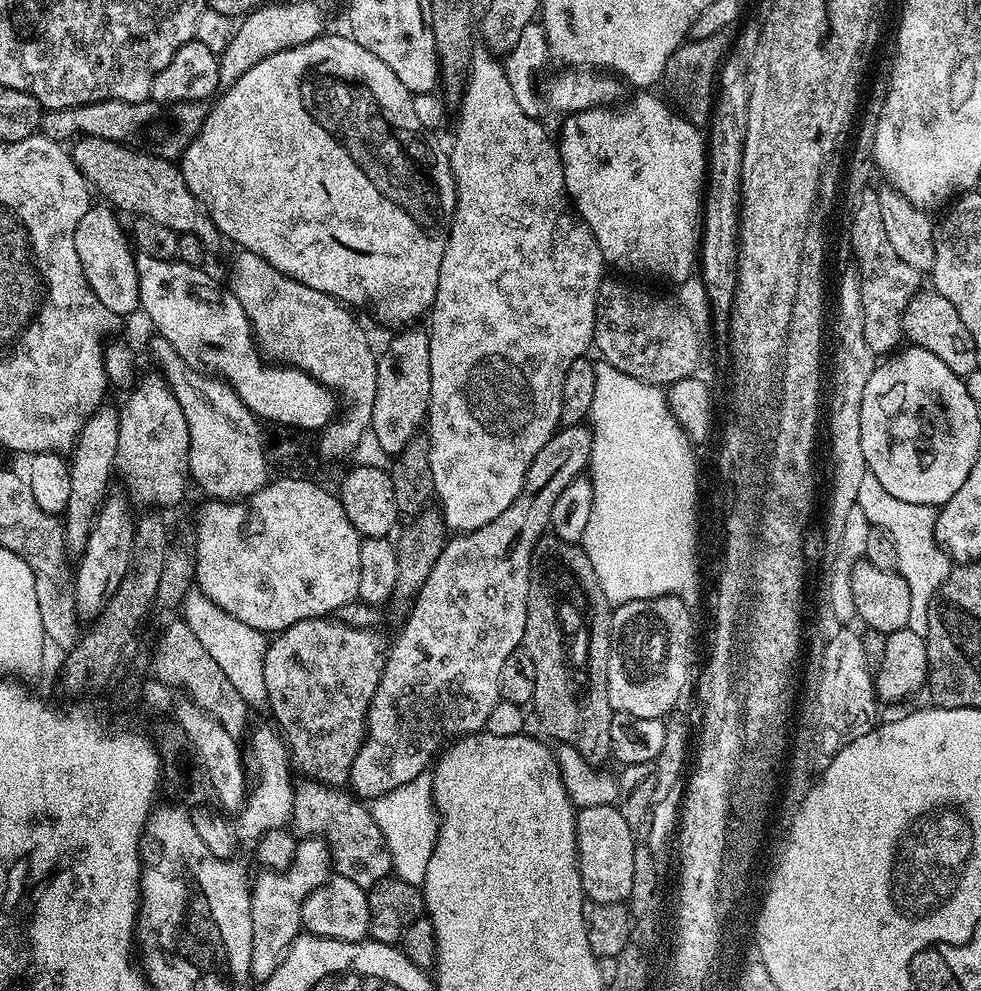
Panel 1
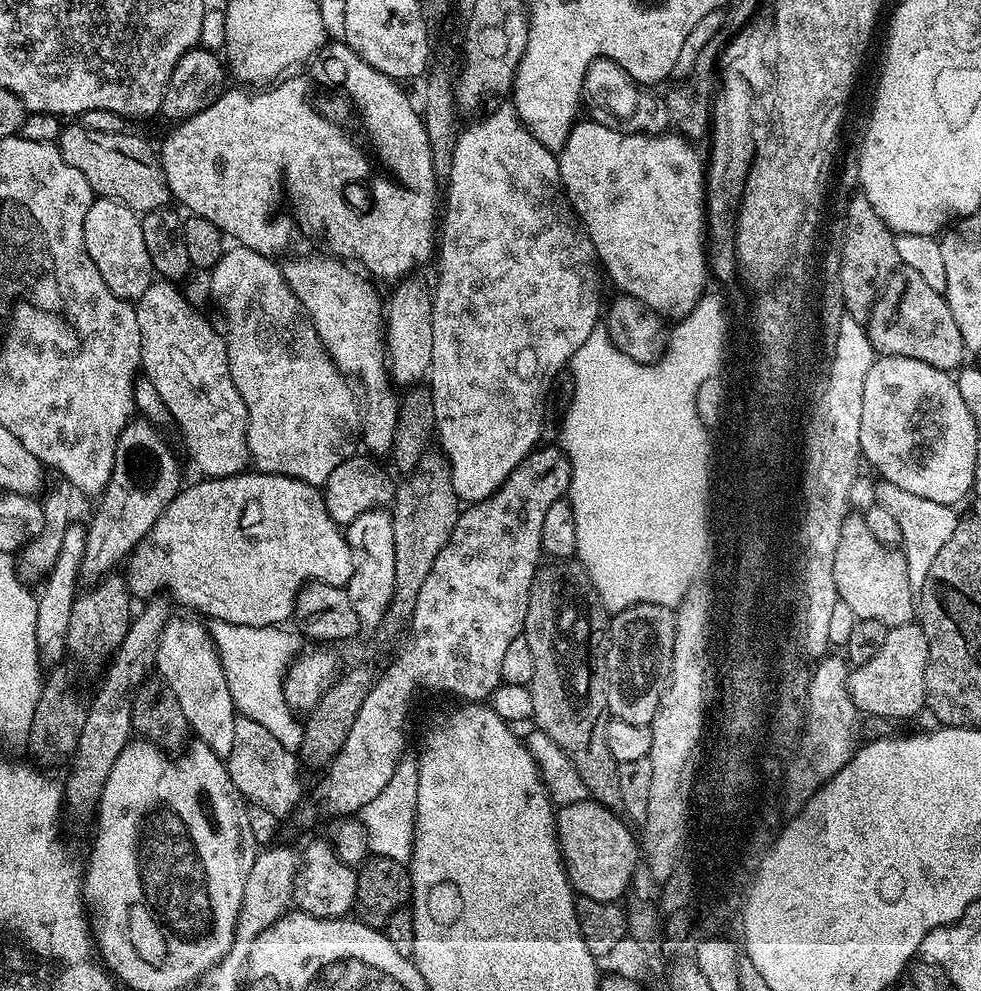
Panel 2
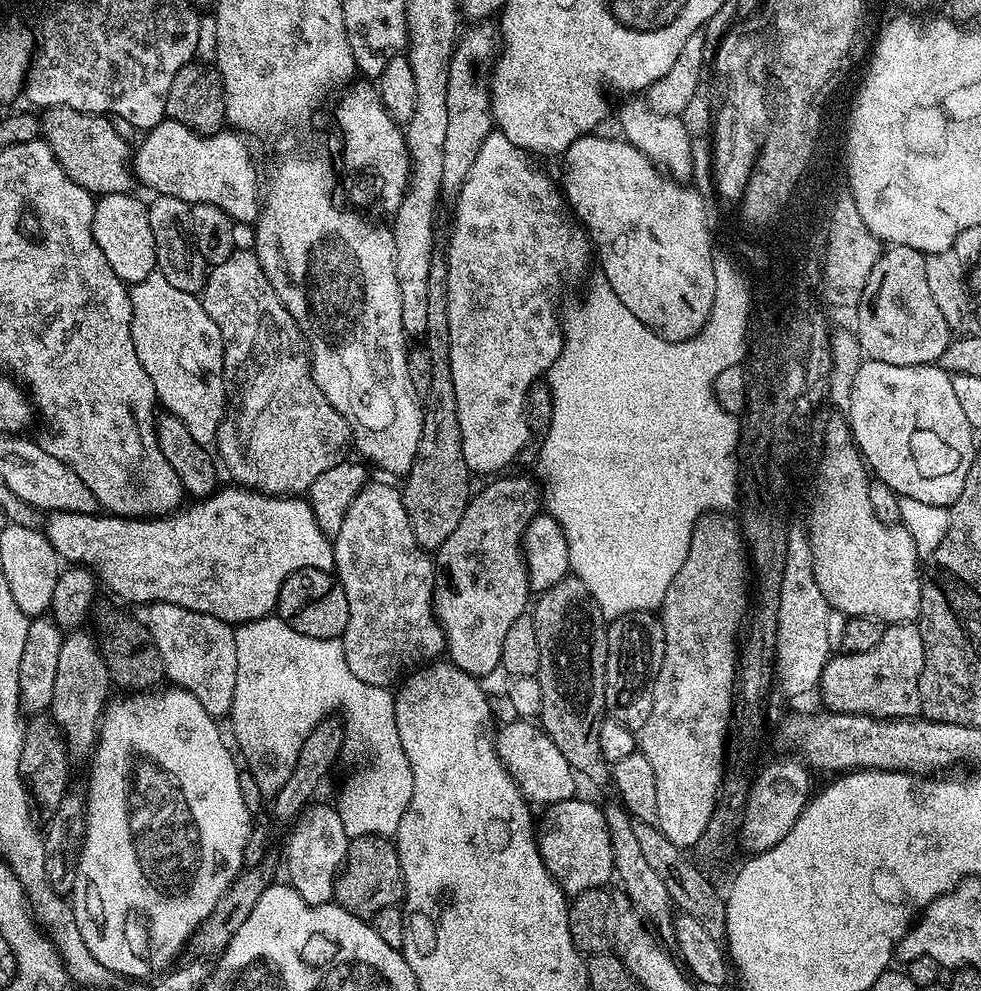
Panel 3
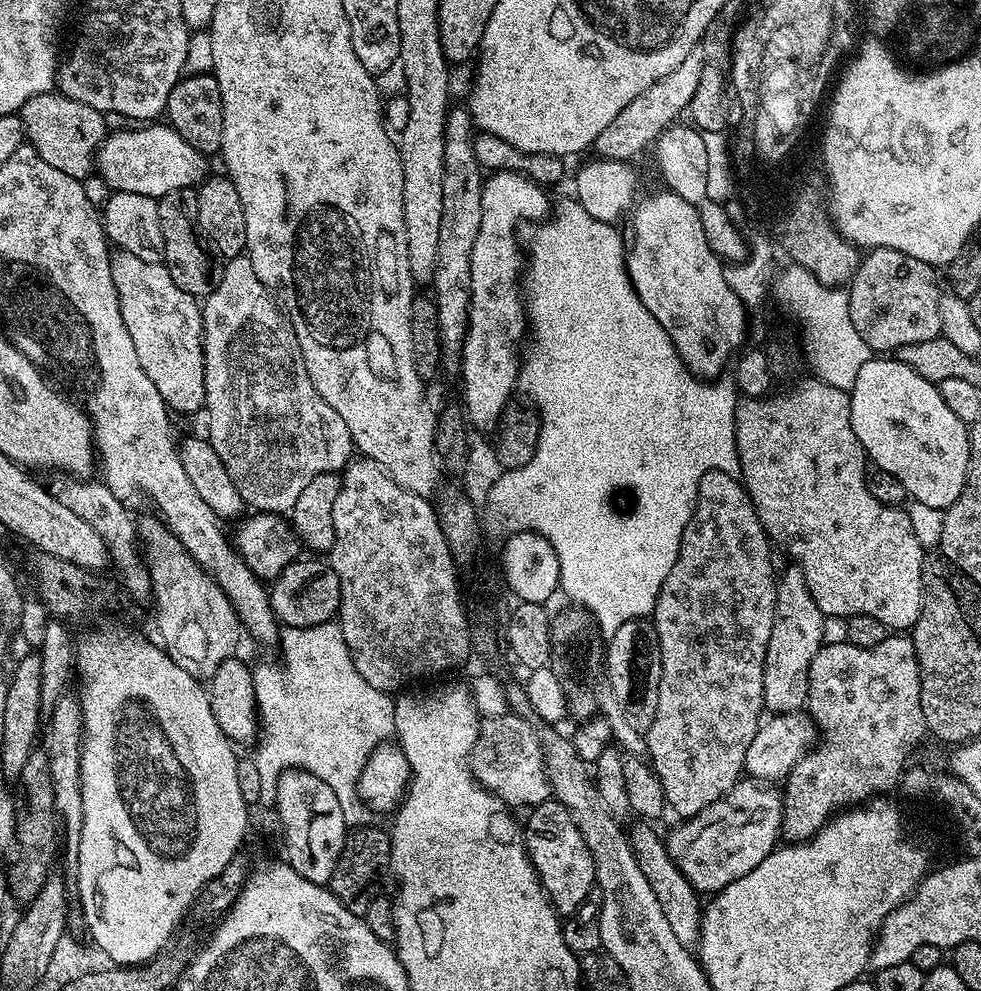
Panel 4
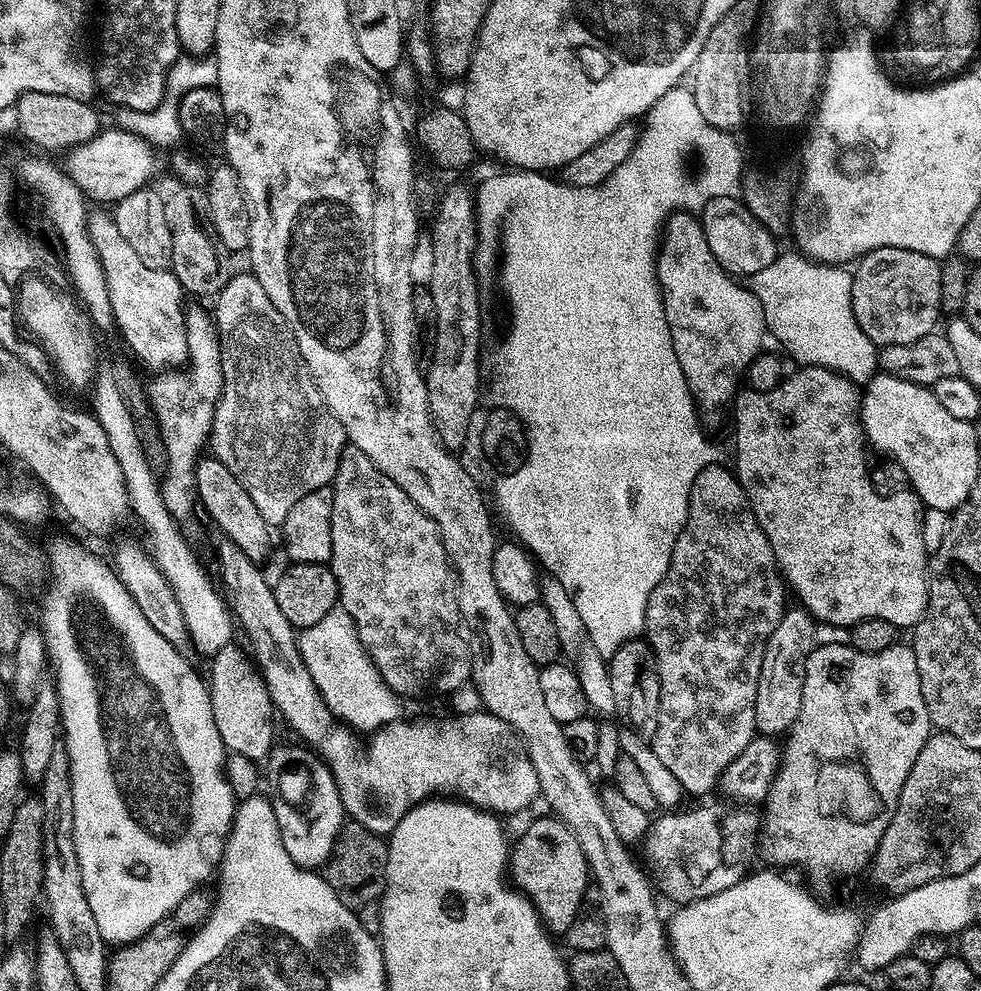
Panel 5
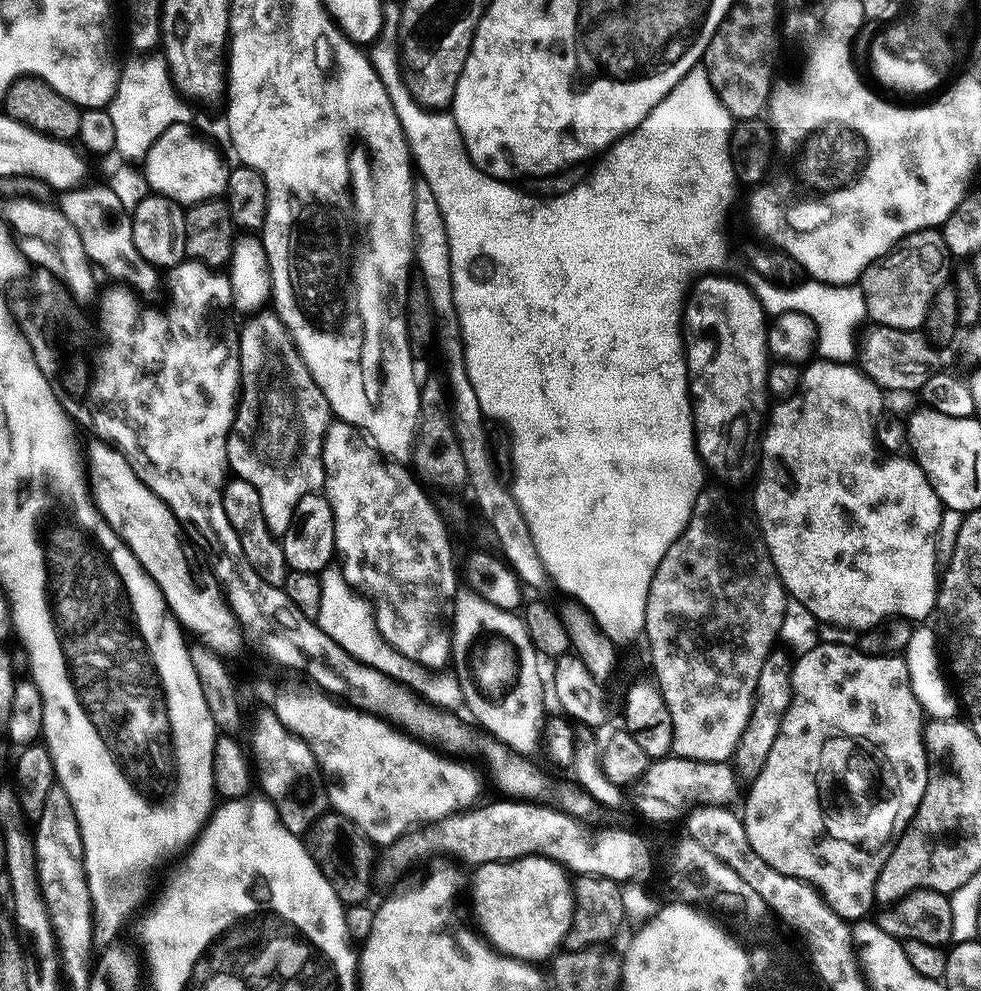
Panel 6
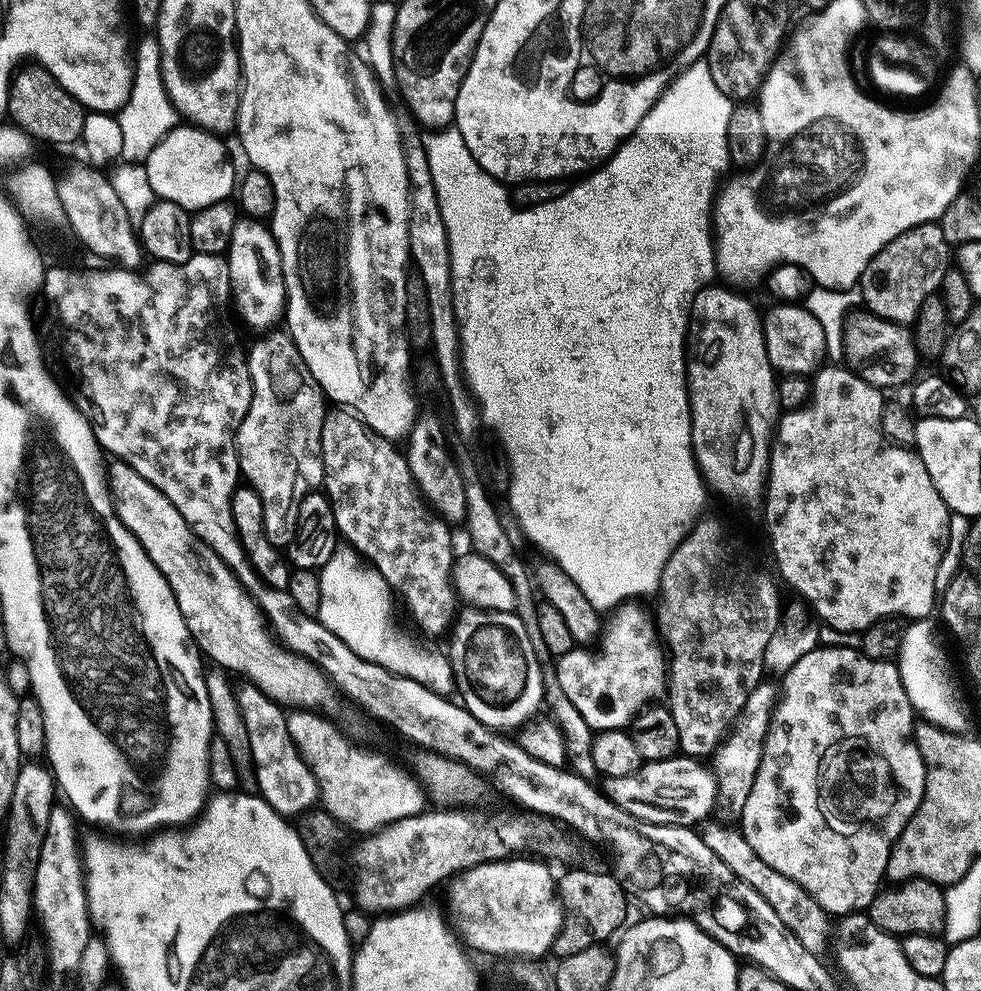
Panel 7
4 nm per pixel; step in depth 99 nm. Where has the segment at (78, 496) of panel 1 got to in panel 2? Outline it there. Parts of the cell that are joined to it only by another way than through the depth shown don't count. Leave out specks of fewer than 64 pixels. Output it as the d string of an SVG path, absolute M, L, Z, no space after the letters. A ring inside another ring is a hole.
M73 522L68 525L66 534L62 534L62 550L58 550L58 559L54 566L43 577L44 589L36 596L36 621L34 622L34 638L38 638L38 654L41 665L51 670L65 663L64 656L68 652L66 634L70 630L70 610L78 595L79 566L85 553L87 527L83 523Z

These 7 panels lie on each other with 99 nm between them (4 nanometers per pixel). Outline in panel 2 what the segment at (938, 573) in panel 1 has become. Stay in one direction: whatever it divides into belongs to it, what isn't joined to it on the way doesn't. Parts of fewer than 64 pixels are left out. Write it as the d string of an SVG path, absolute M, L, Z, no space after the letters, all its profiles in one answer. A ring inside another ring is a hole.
M881 479L876 482L875 496L876 502L893 514L902 529L900 548L906 558L907 574L912 586L919 588L924 584L939 551L954 534L960 521L959 515L956 516L956 510L951 505L909 494L906 490L899 490L893 483Z

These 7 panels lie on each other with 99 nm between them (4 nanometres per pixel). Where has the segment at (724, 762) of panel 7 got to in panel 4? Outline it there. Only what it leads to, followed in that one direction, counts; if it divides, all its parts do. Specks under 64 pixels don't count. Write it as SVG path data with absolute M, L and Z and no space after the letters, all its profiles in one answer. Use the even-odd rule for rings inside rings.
M789 563L789 568L779 573L776 582L774 626L770 626L770 642L762 670L762 698L769 713L799 712L807 705L810 662L814 662L814 654L818 654L824 644L824 618L818 602L814 602L814 594L810 594L810 586L806 586L806 576L796 563Z

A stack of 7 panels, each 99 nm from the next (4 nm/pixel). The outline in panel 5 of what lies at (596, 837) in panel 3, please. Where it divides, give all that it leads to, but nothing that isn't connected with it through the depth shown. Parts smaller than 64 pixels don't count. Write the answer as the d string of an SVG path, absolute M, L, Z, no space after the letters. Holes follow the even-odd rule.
M551 814L534 821L516 848L514 844L510 852L510 880L531 901L545 929L552 934L568 931L576 917L581 915L580 903L588 884L590 888L590 873L582 846L578 846L572 831Z

